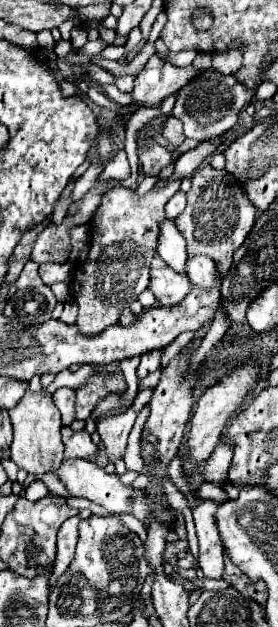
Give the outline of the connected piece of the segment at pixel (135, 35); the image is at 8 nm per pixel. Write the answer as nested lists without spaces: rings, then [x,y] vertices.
[[[137,26],[130,32],[127,38],[127,42],[125,44],[125,49],[131,53],[139,52],[141,48],[139,47],[141,40],[142,40],[142,34],[139,26]]]

